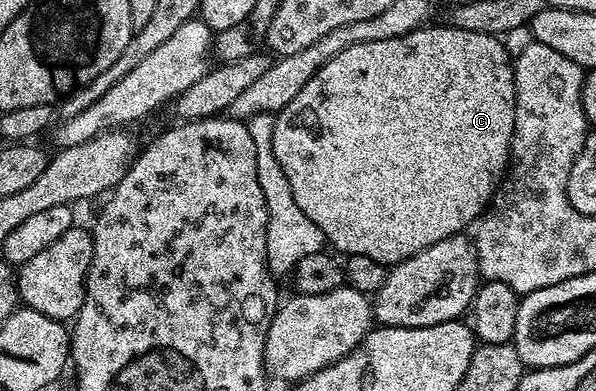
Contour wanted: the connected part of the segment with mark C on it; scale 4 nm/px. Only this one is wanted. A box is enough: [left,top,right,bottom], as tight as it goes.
[273,24,515,268]

